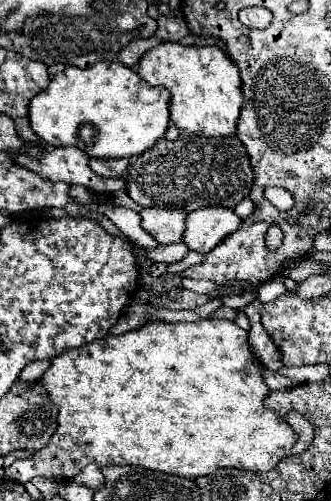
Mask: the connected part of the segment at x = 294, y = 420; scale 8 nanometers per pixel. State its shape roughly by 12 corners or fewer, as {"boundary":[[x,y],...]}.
{"boundary":[[293,412],[287,418],[297,434],[291,454],[303,452],[313,440],[307,418]]}

